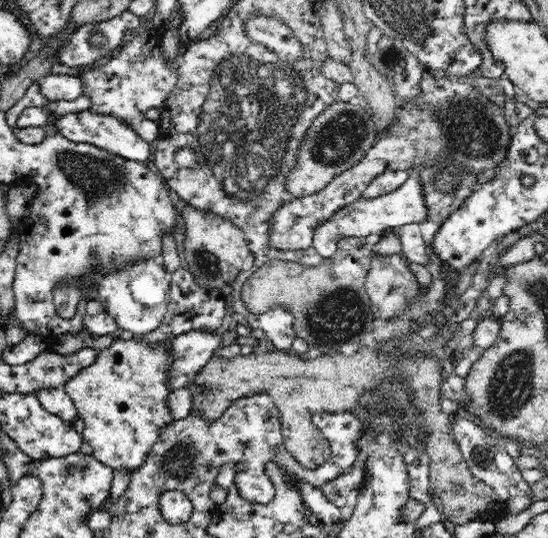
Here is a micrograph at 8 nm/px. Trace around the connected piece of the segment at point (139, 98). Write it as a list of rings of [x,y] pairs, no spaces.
[[[166,23],[158,27],[150,25],[150,29],[134,36],[108,64],[86,74],[76,75],[82,81],[83,94],[91,100],[90,111],[94,114],[114,115],[114,118],[128,123],[128,127],[132,127],[148,143],[158,136],[159,123],[148,120],[145,112],[149,108],[161,108],[178,78],[177,65],[174,62],[166,64],[162,54],[162,35],[166,28]]]

